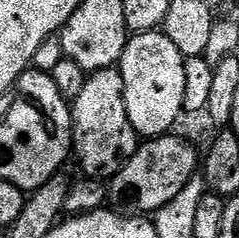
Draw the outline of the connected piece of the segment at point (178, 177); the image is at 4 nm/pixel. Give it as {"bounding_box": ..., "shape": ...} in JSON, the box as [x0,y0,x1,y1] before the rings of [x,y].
{"bounding_box":[107,132,199,216],"shape":[[[170,132],[162,138],[150,138],[142,141],[137,147],[135,156],[127,160],[123,169],[108,179],[107,202],[112,209],[126,216],[153,216],[179,196],[179,192],[187,186],[193,174],[199,170],[199,150],[185,138],[176,138]]]}

